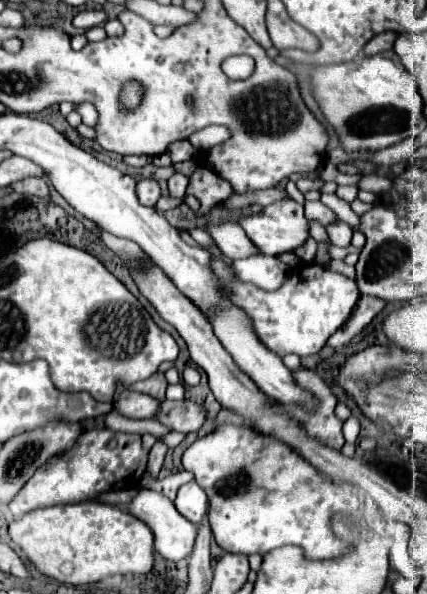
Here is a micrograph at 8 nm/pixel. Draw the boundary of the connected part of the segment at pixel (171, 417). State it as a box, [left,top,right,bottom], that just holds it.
[157,400,207,434]

